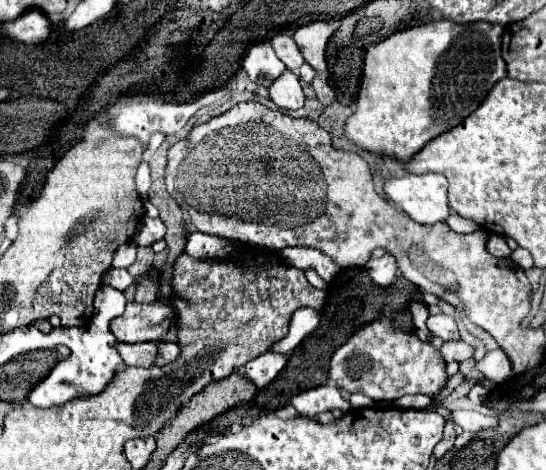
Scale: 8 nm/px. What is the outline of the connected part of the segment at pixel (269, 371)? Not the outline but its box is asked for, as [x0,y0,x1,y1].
[245,352,287,388]

